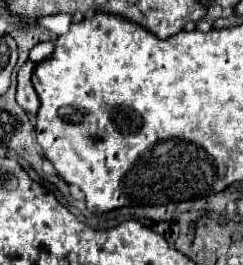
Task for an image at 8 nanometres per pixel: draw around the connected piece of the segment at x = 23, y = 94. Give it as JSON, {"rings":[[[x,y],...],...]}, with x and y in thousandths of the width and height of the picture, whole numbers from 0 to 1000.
{"rings":[[[103,230],[103,245],[78,260],[78,283],[70,283],[70,389],[128,434],[144,434],[160,411],[160,366],[128,313],[136,260],[144,260],[144,238]]]}

